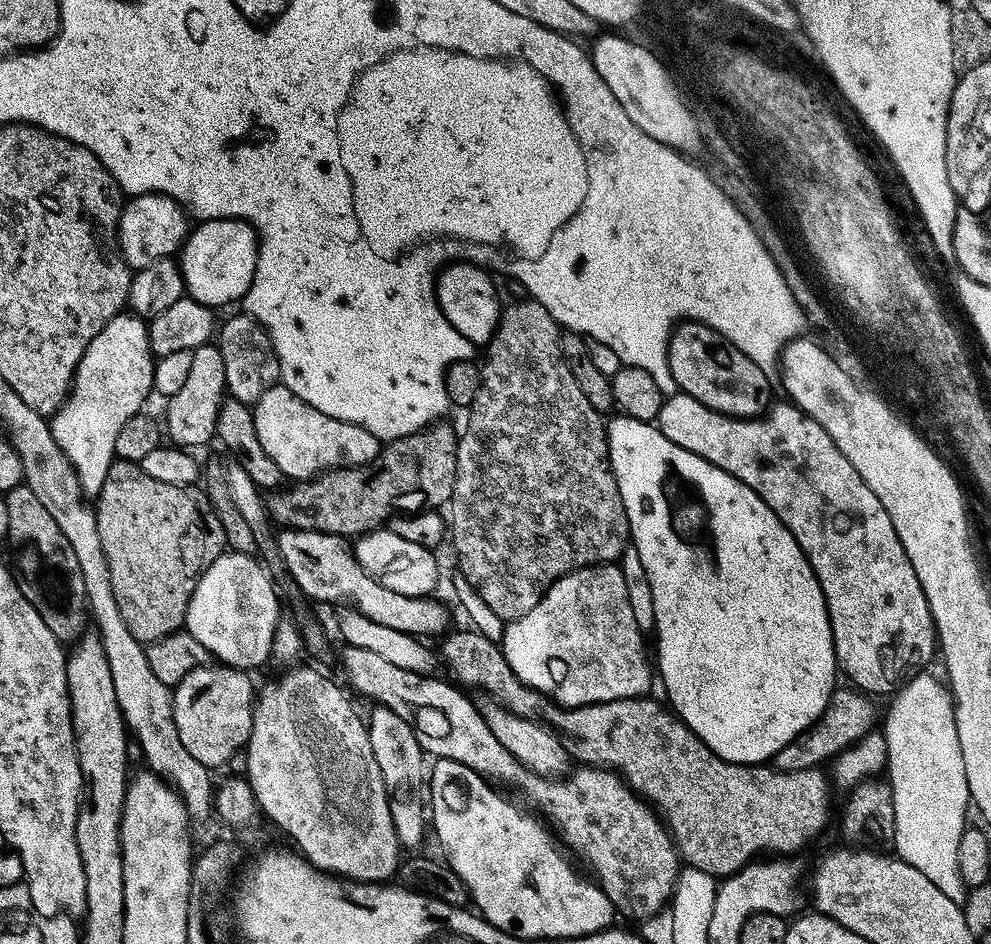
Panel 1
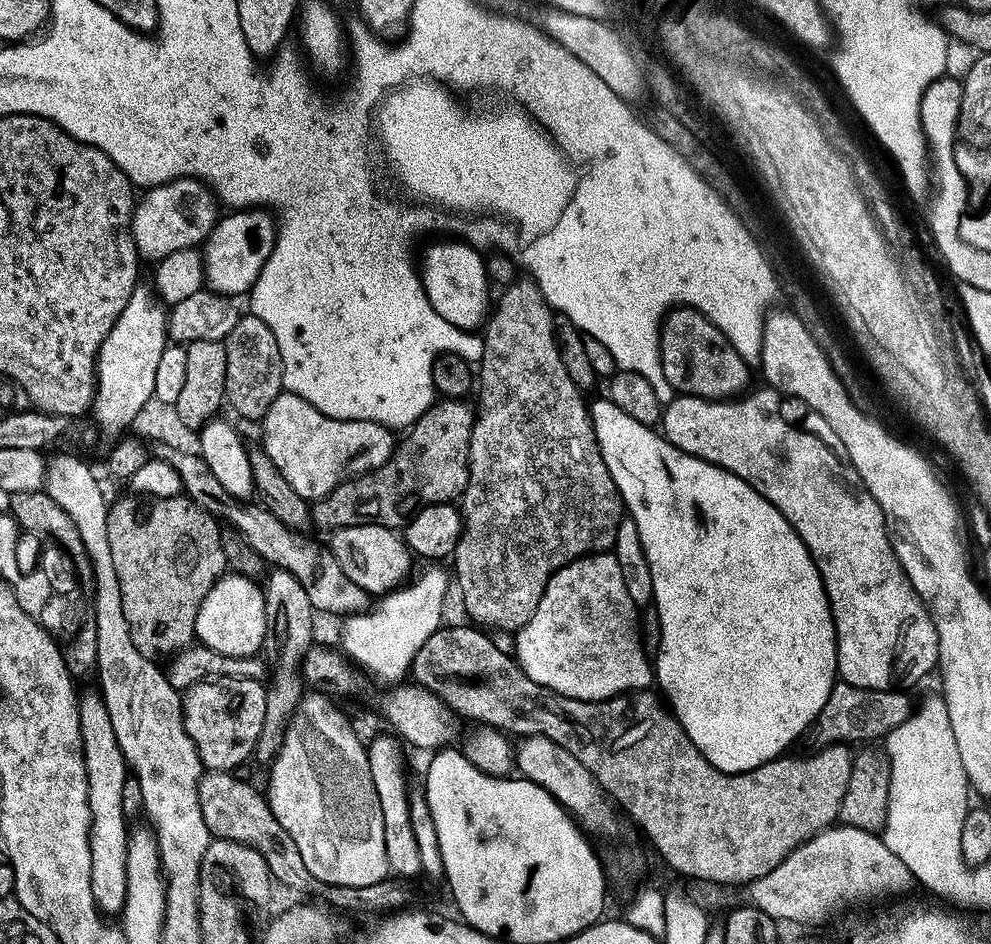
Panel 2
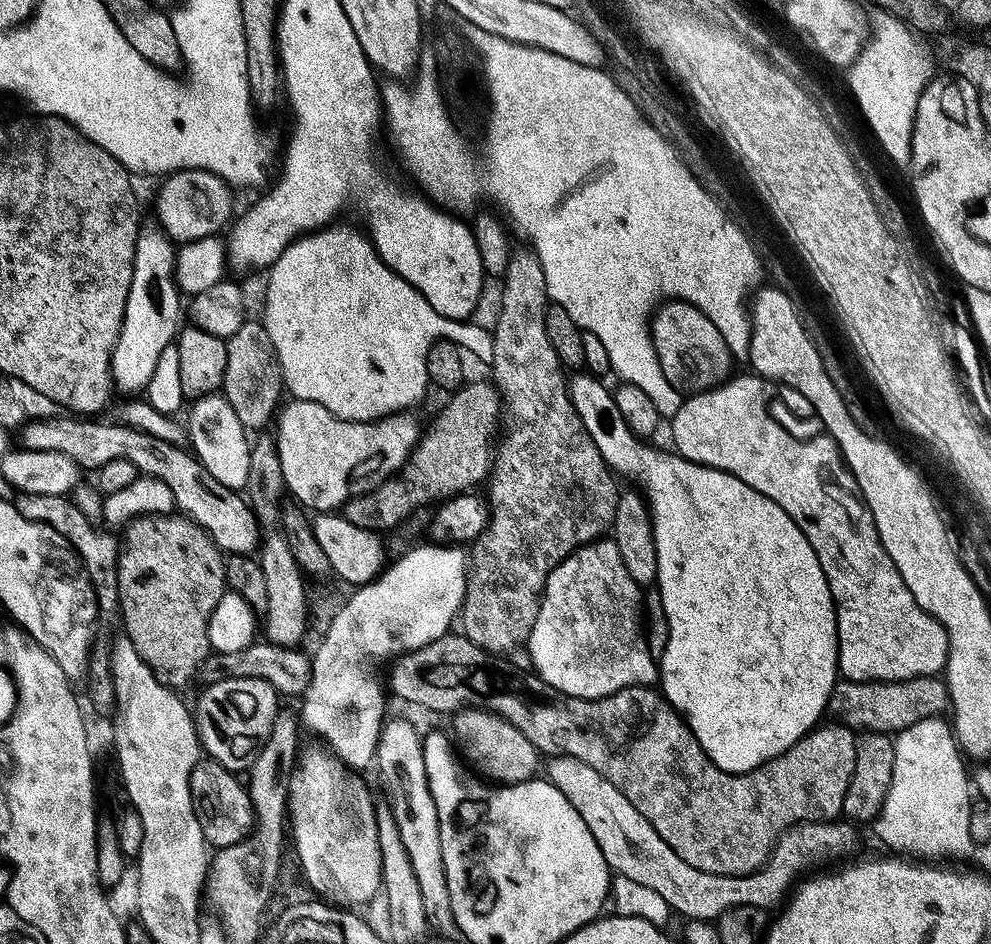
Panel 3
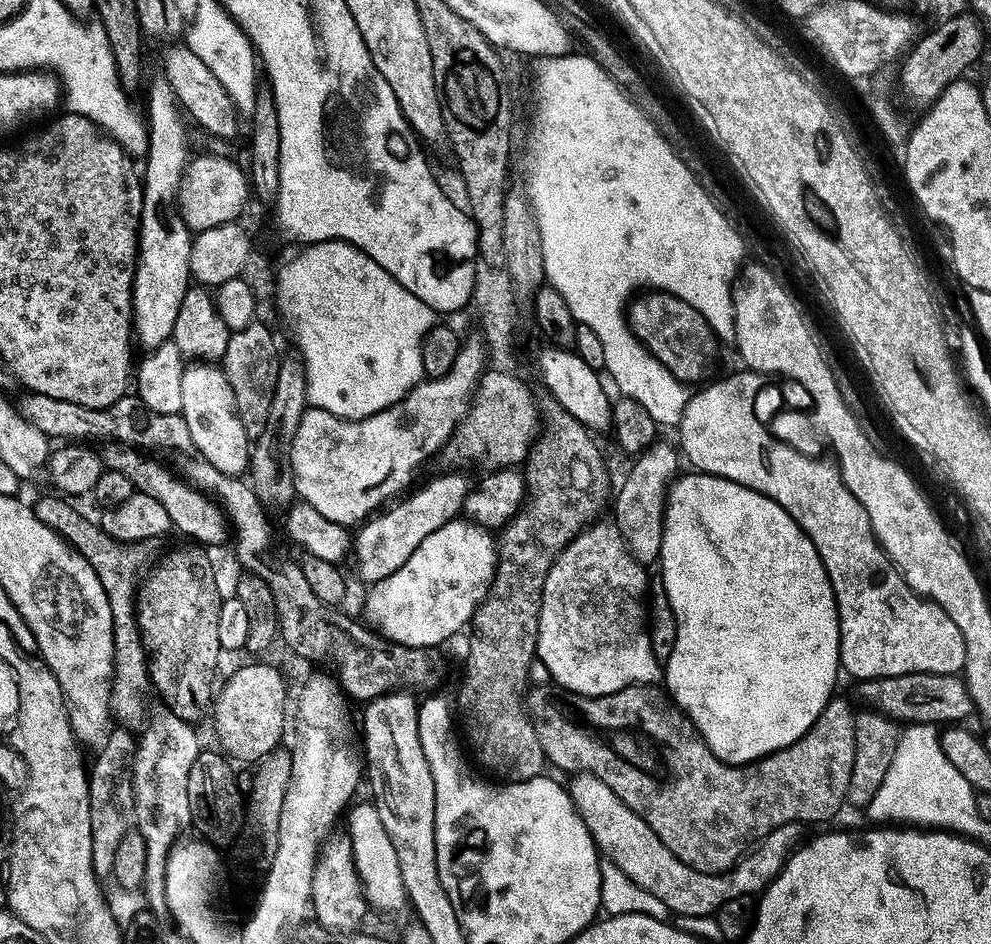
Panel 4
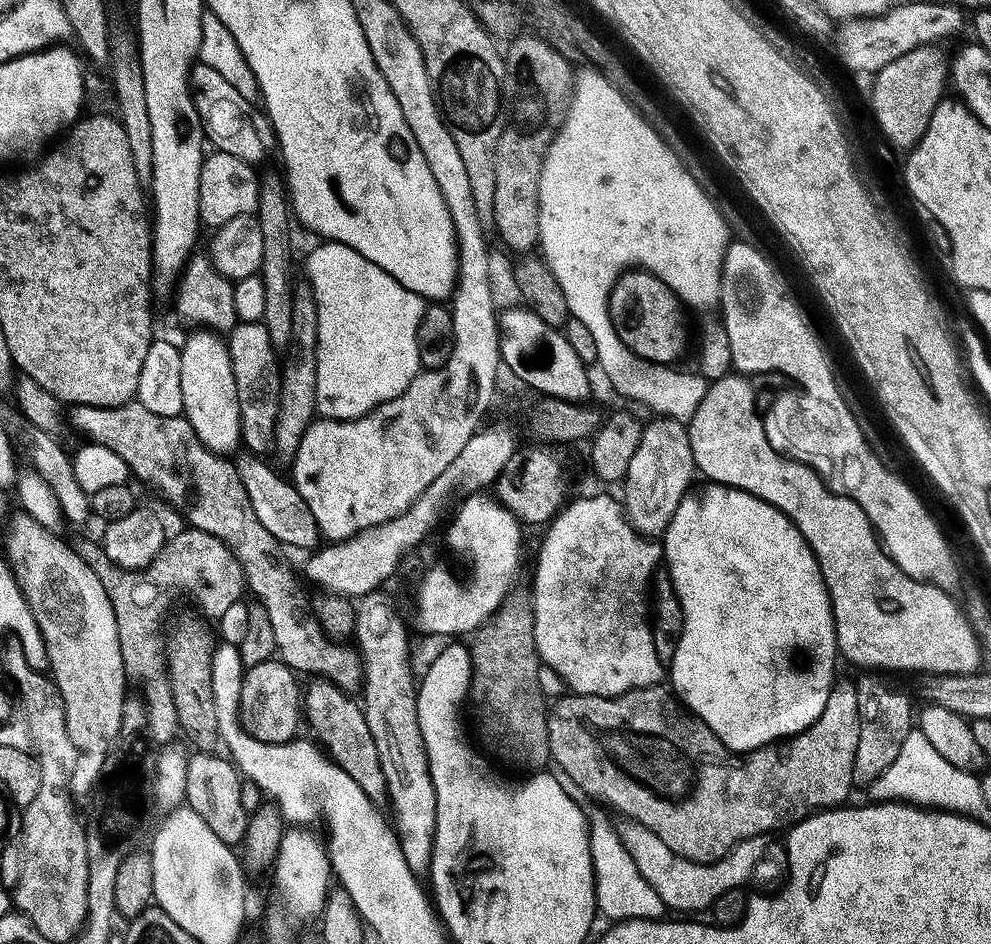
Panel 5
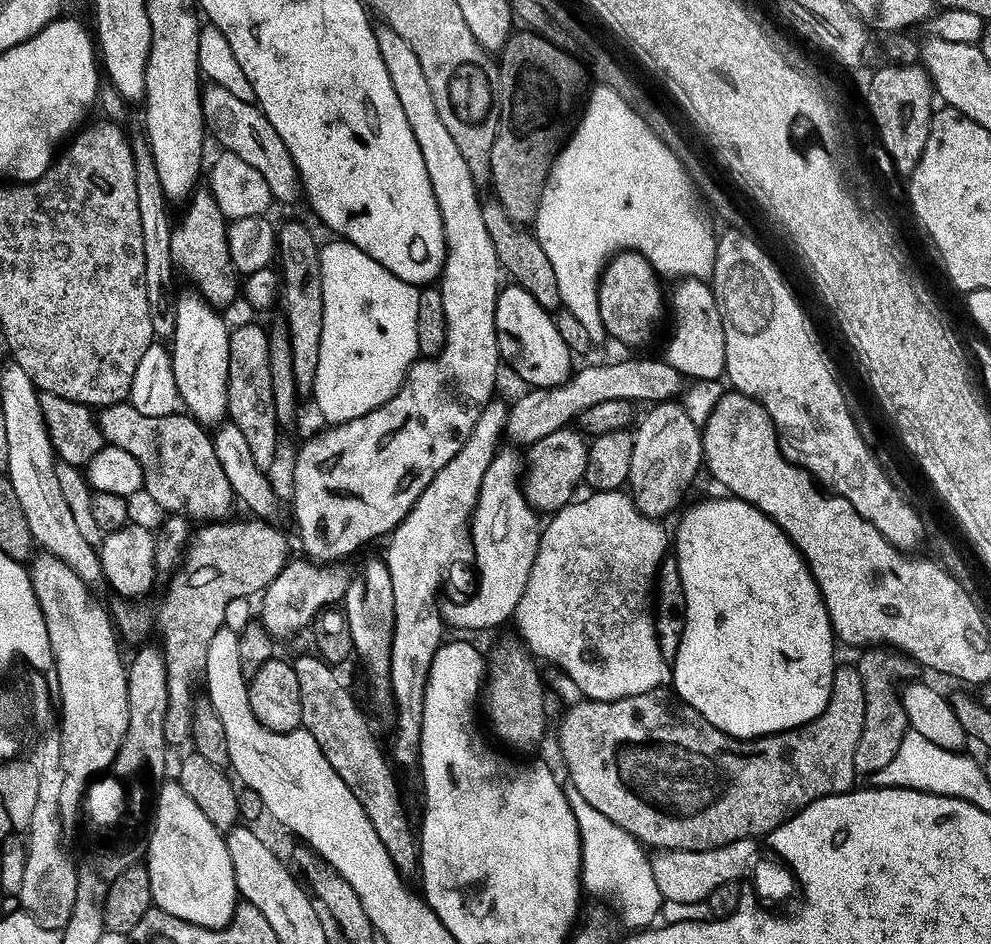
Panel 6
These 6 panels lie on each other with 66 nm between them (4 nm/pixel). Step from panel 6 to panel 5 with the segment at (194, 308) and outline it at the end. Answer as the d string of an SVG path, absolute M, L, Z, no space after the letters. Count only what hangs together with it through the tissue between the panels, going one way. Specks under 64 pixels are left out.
M195 329L180 348L183 415L207 448L220 455L233 453L241 443L240 399L234 383L228 345L209 329Z

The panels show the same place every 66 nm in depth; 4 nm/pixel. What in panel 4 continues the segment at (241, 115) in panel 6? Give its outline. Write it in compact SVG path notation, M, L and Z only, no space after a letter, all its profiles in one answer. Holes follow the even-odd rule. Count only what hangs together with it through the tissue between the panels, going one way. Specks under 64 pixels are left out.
M172 42L164 52L163 79L174 90L176 99L183 111L202 128L213 132L216 136L232 136L236 132L236 116L238 109L235 102L226 94L226 88L214 78L214 74L194 50L190 50L187 43ZM180 43L180 44L176 44ZM172 44L172 45L171 45ZM189 112L189 113L188 113Z

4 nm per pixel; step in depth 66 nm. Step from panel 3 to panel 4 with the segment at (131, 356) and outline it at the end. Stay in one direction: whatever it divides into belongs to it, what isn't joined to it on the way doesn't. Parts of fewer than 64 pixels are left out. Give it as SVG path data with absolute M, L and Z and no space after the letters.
M157 78L148 88L148 112L146 108L146 123L148 126L148 151L146 159L143 161L144 172L142 168L142 183L144 186L144 201L142 202L142 214L140 215L140 247L136 249L136 276L132 280L132 326L134 329L134 340L137 345L140 344L145 350L156 348L162 342L171 340L172 331L174 330L174 318L178 318L178 306L182 306L182 298L186 294L186 290L190 287L190 250L192 249L193 233L189 232L184 224L184 219L180 217L180 209L176 206L176 195L180 189L180 183L184 177L184 169L188 167L190 159L190 151L188 152L188 140L184 137L184 120L182 109L176 99L174 90L163 78Z

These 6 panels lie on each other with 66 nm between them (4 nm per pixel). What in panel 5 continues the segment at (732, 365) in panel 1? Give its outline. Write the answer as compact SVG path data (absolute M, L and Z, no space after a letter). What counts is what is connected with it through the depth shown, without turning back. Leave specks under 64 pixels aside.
M625 270L616 279L616 285L612 287L612 293L608 295L610 322L618 338L635 356L654 364L675 365L677 363L675 360L683 354L684 347L688 344L688 328L684 325L684 312L686 313L685 305L669 290L666 282L643 270Z

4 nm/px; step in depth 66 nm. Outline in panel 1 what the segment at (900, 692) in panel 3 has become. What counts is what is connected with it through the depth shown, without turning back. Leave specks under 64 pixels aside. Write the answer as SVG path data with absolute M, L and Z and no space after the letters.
M847 686L837 687L832 693L832 697L828 700L827 706L822 710L822 714L815 720L807 730L800 733L792 739L786 746L782 746L782 750L778 750L774 757L774 767L780 772L793 772L794 770L810 770L811 768L820 768L836 759L840 753L851 744L856 744L868 732L873 731L878 724L878 716L876 720L876 704L871 695L865 694L855 687Z

